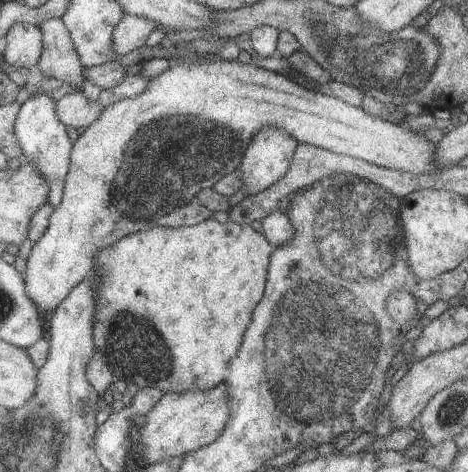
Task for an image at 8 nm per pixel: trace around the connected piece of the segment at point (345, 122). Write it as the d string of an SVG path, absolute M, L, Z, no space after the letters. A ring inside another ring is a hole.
M218 59L218 61L208 60L206 62L189 61L187 63L181 63L178 66L172 65L167 71L164 71L164 73L161 73L158 77L154 77L154 79L148 81L146 91L141 95L122 99L122 101L118 101L113 105L106 106L102 111L102 115L100 115L74 143L72 155L70 155L70 171L66 177L62 202L54 209L54 212L49 219L49 225L46 232L38 239L37 243L34 243L34 248L27 258L26 272L23 274L26 295L28 295L31 301L34 301L34 305L36 305L38 309L43 311L56 310L58 305L66 299L68 293L70 293L78 283L82 283L82 281L91 274L94 263L96 263L96 261L94 261L94 253L96 253L98 249L108 247L108 245L114 245L114 243L117 243L126 235L131 235L140 232L141 230L149 230L154 226L154 221L156 221L156 219L168 215L168 213L171 213L174 209L178 209L178 207L187 205L192 199L197 198L198 193L200 193L202 189L213 188L222 177L225 177L228 173L236 171L236 169L241 167L244 153L246 153L250 141L254 139L254 135L256 135L258 131L262 131L262 127L274 126L280 127L280 129L286 131L286 133L290 133L298 142L314 145L315 147L332 151L336 154L359 158L368 161L369 163L374 163L379 167L391 168L392 170L414 174L431 173L436 168L436 165L434 165L434 161L436 161L436 157L434 157L435 144L428 143L424 135L412 131L403 124L384 121L373 117L372 115L368 115L366 111L354 107L354 105L350 105L350 103L347 103L340 98L326 96L319 91L310 91L285 74L279 75L278 73L267 71L262 67L257 67L252 62L249 64L242 64L239 59L222 61Z

